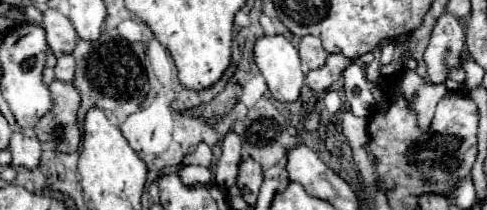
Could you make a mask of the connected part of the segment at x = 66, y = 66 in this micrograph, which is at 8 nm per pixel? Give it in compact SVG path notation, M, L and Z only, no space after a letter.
M62 55L62 57L58 59L58 63L56 63L56 79L58 79L58 81L72 83L74 71L76 71L74 57L72 57L72 55Z

